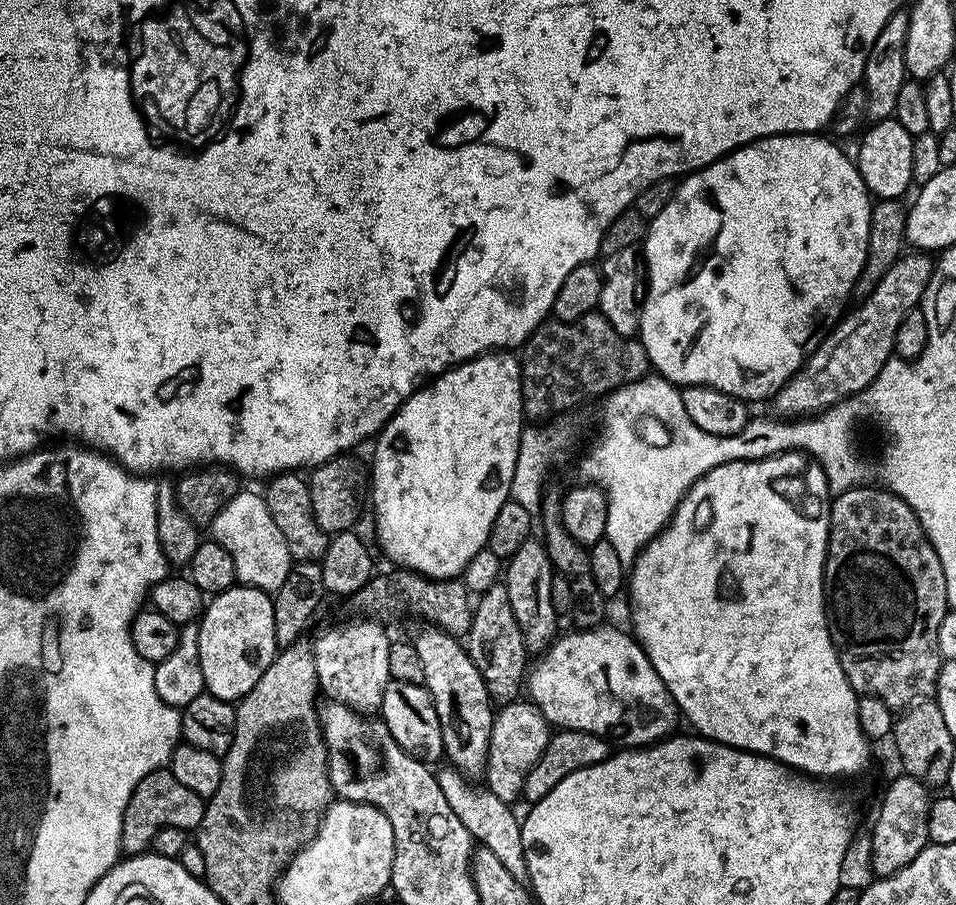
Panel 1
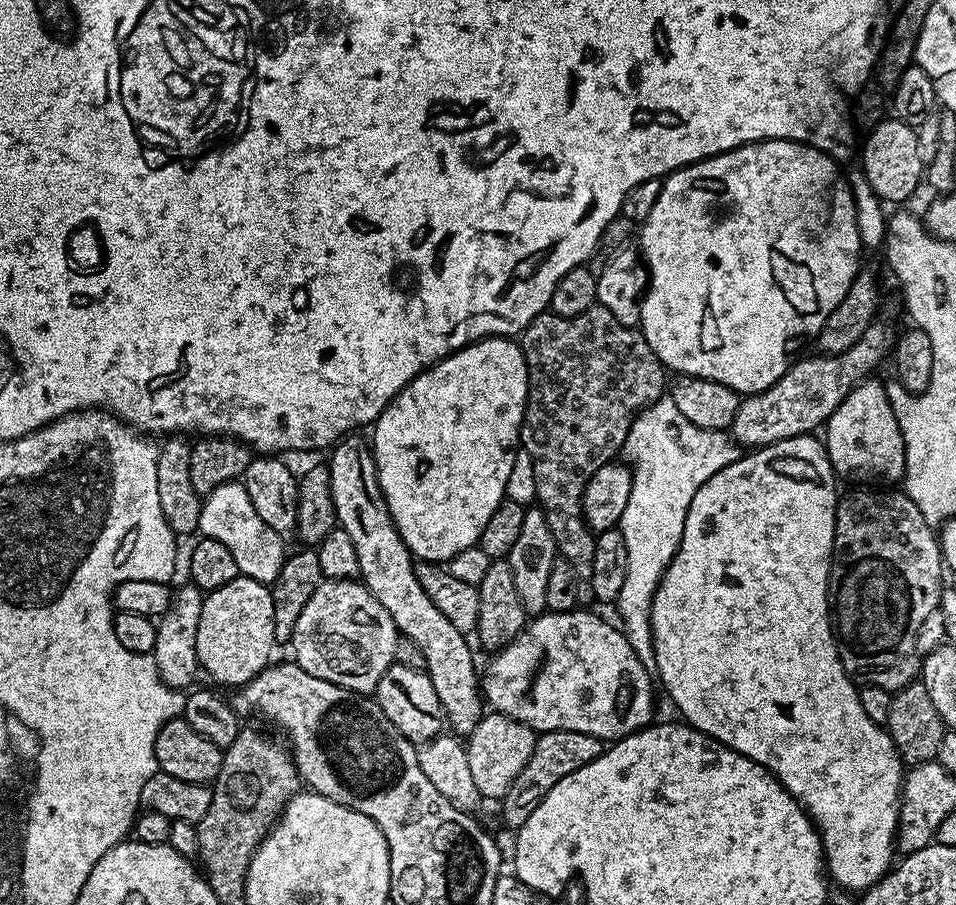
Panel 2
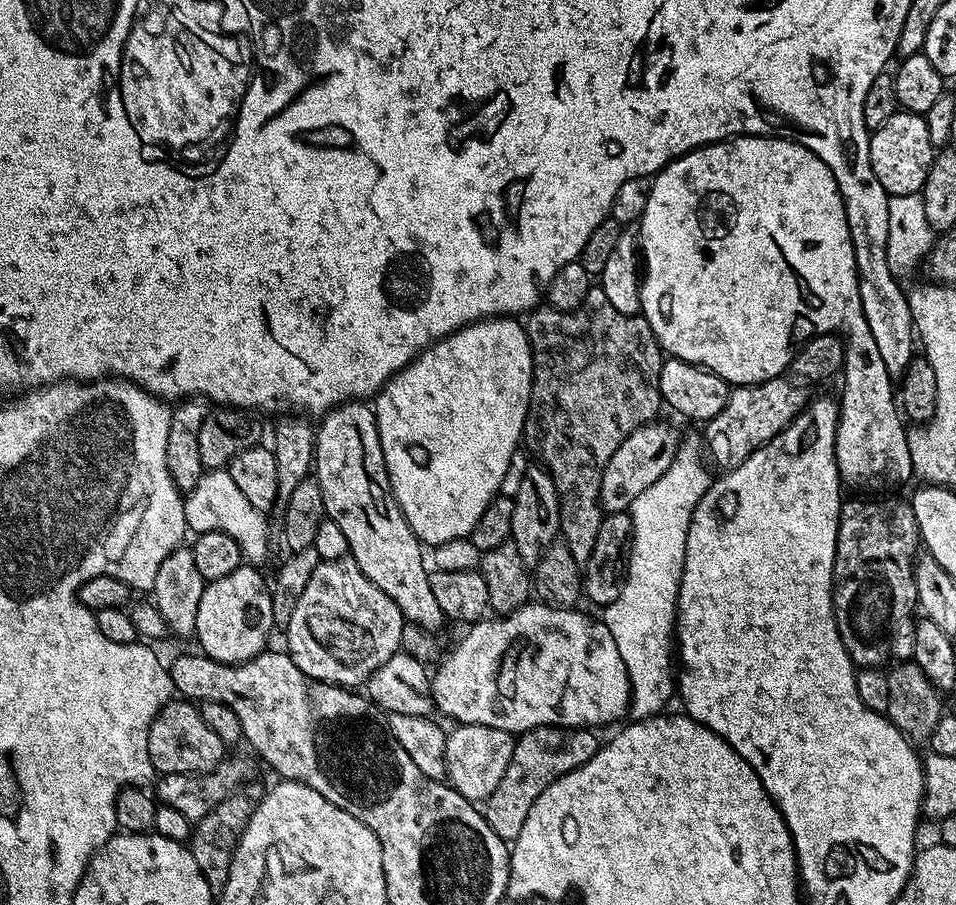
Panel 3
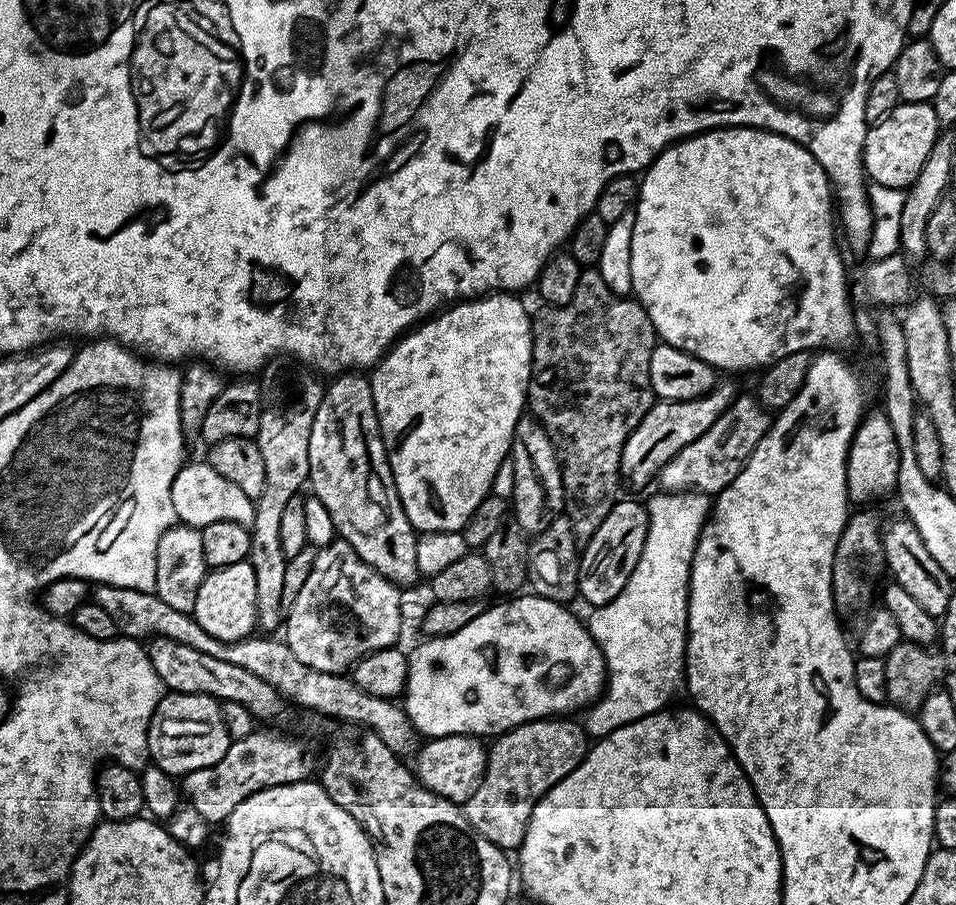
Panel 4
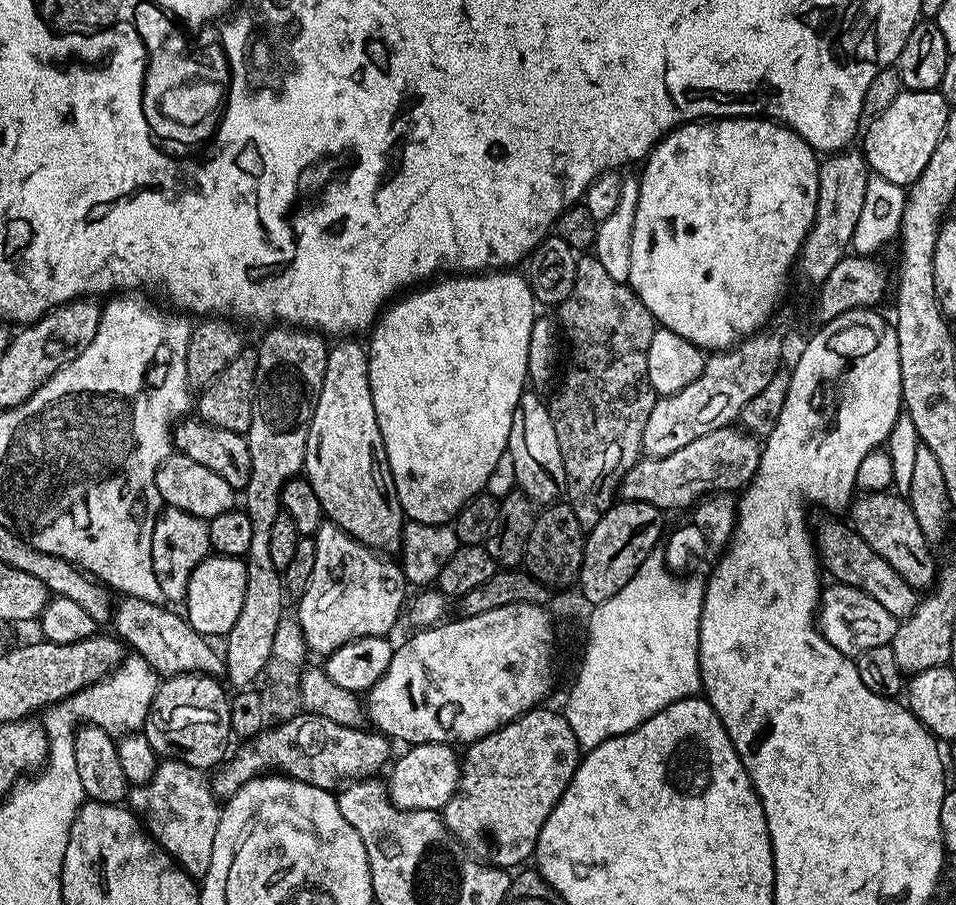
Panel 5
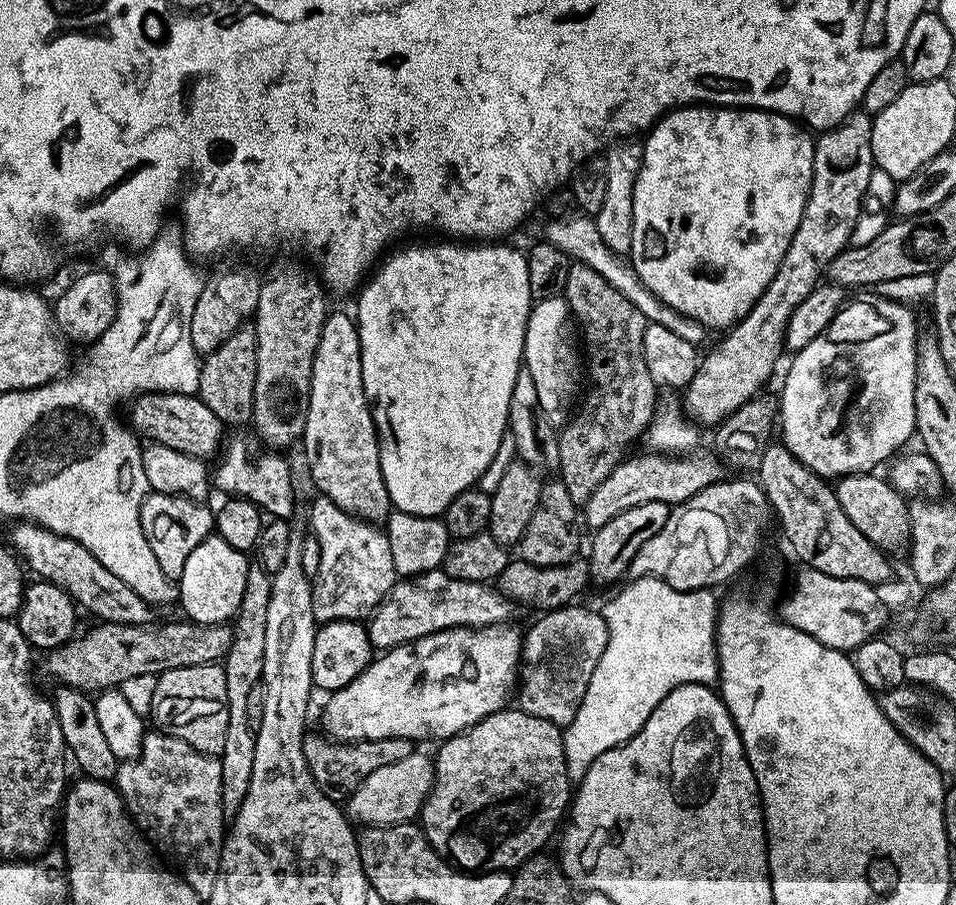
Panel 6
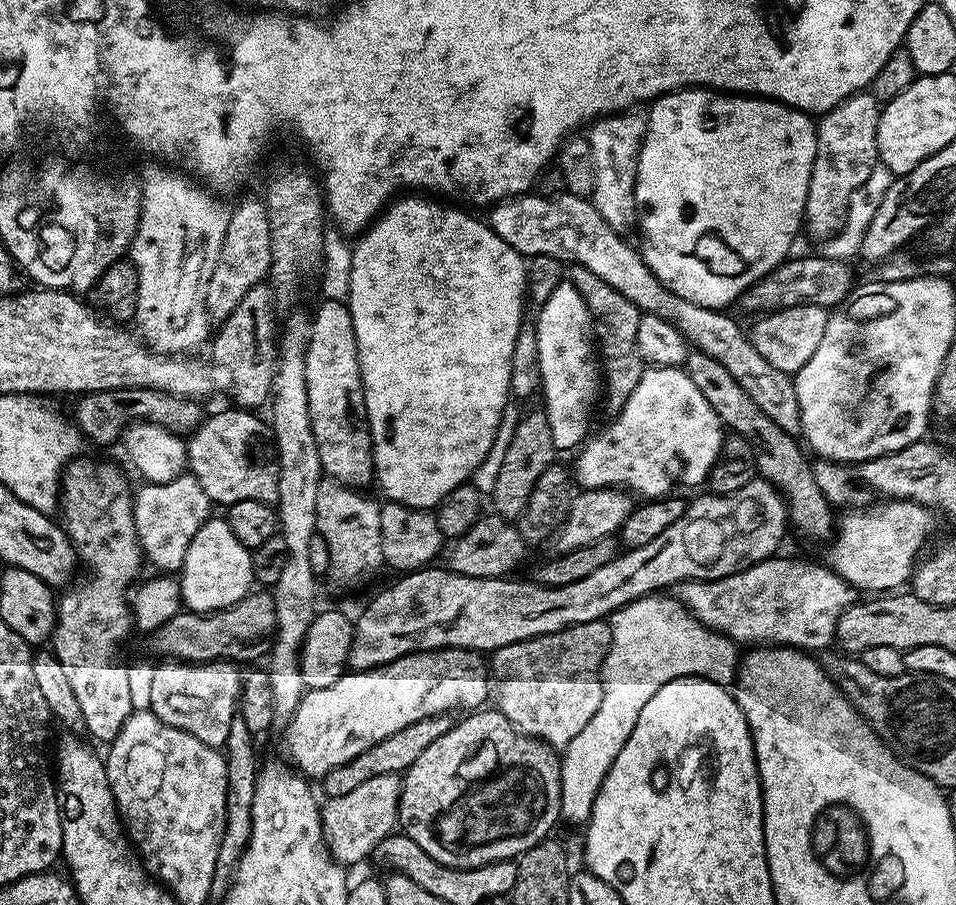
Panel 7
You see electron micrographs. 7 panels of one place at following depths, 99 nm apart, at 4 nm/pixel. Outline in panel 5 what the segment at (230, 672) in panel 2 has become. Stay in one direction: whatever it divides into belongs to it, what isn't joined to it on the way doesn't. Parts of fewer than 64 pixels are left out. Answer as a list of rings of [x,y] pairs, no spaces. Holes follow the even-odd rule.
[[[209,554],[194,570],[188,587],[186,601],[186,619],[194,630],[198,630],[205,638],[212,636],[227,637],[229,630],[238,622],[238,614],[242,611],[242,598],[246,598],[246,563],[234,556]]]

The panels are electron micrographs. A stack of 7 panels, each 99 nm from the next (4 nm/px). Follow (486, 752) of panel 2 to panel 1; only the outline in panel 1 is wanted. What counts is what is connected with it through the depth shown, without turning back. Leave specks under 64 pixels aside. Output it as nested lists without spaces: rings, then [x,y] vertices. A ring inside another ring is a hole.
[[[513,702],[503,705],[493,715],[492,729],[490,730],[490,750],[488,761],[484,767],[483,783],[488,791],[493,792],[502,802],[515,805],[516,799],[521,799],[524,791],[524,779],[526,774],[542,758],[542,750],[546,750],[550,725],[548,719],[536,709],[531,702]]]

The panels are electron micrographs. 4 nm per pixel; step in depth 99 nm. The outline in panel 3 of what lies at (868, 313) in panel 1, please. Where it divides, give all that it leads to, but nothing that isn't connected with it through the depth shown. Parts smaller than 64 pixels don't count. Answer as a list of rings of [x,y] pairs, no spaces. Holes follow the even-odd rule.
[[[792,378],[763,380],[761,384],[742,384],[733,387],[728,394],[726,406],[714,419],[703,425],[702,448],[707,459],[720,467],[720,470],[736,468],[754,450],[770,442],[779,432],[791,424],[792,419],[804,411],[810,395],[803,383]]]

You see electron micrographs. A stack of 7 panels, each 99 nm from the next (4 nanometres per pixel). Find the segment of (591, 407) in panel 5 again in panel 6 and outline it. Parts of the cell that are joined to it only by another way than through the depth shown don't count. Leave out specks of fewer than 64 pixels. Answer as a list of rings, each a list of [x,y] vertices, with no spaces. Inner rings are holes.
[[[579,262],[569,263],[562,295],[568,302],[573,321],[582,329],[586,372],[592,375],[592,389],[584,405],[581,408],[579,405],[571,419],[559,429],[558,478],[566,490],[570,490],[570,498],[574,498],[576,505],[583,506],[590,494],[594,494],[617,464],[625,459],[627,452],[624,451],[639,436],[641,439],[647,433],[648,424],[658,406],[658,386],[654,378],[650,378],[650,370],[646,370],[642,350],[642,338],[649,323],[630,298],[618,294],[618,290],[614,290],[614,286],[598,274],[598,270],[590,270],[590,266]]]

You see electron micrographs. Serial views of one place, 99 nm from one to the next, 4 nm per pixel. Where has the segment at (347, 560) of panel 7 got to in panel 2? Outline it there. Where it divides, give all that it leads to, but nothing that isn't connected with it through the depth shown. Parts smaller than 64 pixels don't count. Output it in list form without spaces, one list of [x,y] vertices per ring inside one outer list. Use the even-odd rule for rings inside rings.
[[[323,579],[298,617],[290,649],[296,655],[292,655],[294,663],[314,678],[334,682],[351,692],[372,694],[382,674],[394,663],[397,635],[390,614],[363,583]]]

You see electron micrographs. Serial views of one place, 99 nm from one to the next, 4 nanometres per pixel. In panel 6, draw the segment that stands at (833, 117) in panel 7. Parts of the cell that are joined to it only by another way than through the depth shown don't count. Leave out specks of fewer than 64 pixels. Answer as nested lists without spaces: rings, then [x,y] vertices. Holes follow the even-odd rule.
[[[863,110],[852,112],[838,126],[821,131],[814,140],[814,166],[812,167],[812,185],[806,202],[806,210],[802,210],[802,222],[798,222],[798,230],[794,230],[794,238],[790,238],[790,246],[766,290],[756,300],[756,305],[741,318],[739,324],[732,325],[723,333],[724,345],[705,355],[700,362],[700,369],[694,378],[683,389],[685,413],[697,425],[715,426],[722,423],[738,406],[742,406],[761,391],[760,388],[772,376],[780,355],[786,352],[784,335],[790,322],[790,314],[821,283],[826,269],[843,248],[849,247],[852,231],[860,217],[860,209],[864,207],[864,196],[870,186],[870,174],[874,171],[872,159],[872,117]]]

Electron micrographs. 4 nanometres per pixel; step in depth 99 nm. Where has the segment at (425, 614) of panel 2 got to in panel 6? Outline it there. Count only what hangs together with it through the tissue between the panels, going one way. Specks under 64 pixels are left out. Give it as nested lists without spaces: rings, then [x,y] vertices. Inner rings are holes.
[[[329,311],[322,326],[322,338],[314,354],[302,451],[308,460],[311,483],[316,483],[319,495],[369,524],[387,521],[388,513],[393,511],[392,499],[382,478],[376,424],[362,386],[360,335],[349,313],[347,316],[344,312]]]

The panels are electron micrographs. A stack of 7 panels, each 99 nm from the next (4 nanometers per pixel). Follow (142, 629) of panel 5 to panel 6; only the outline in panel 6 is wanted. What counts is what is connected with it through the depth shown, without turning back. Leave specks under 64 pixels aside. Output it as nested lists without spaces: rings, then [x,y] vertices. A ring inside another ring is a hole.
[[[16,522],[11,526],[11,551],[23,561],[27,571],[37,572],[35,575],[39,579],[57,584],[83,611],[85,608],[93,612],[97,621],[105,624],[146,624],[153,619],[150,605],[137,592],[130,590],[118,574],[110,574],[110,570],[106,570],[106,566],[102,566],[102,562],[98,562],[86,546],[65,536],[55,536],[48,528],[37,524]]]

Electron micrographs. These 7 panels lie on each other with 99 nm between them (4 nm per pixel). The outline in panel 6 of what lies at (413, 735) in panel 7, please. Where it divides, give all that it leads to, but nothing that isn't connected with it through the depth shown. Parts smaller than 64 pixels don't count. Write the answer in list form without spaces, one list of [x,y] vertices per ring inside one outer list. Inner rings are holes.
[[[323,735],[305,739],[304,757],[308,760],[308,768],[312,771],[314,782],[330,799],[340,802],[352,795],[374,774],[374,770],[382,766],[406,758],[414,751],[413,741],[406,738],[382,738],[381,740],[354,740],[351,742],[333,742]]]

